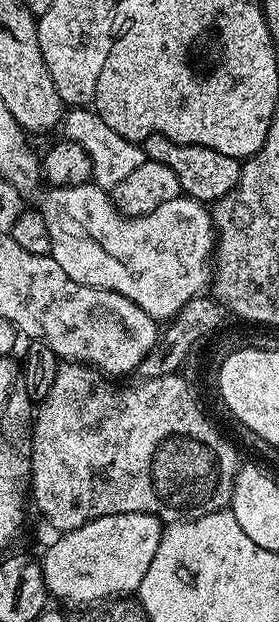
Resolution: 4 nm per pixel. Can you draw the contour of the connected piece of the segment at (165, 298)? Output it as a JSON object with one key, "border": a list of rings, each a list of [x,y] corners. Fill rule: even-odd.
{"border":[[[92,182],[70,188],[50,187],[48,191],[39,204],[39,211],[47,222],[47,232],[51,234],[53,260],[63,266],[69,280],[123,294],[123,298],[135,302],[139,310],[158,322],[172,320],[186,302],[202,295],[210,287],[215,233],[213,213],[202,201],[180,194],[149,214],[130,217],[116,208],[106,189]]]}

